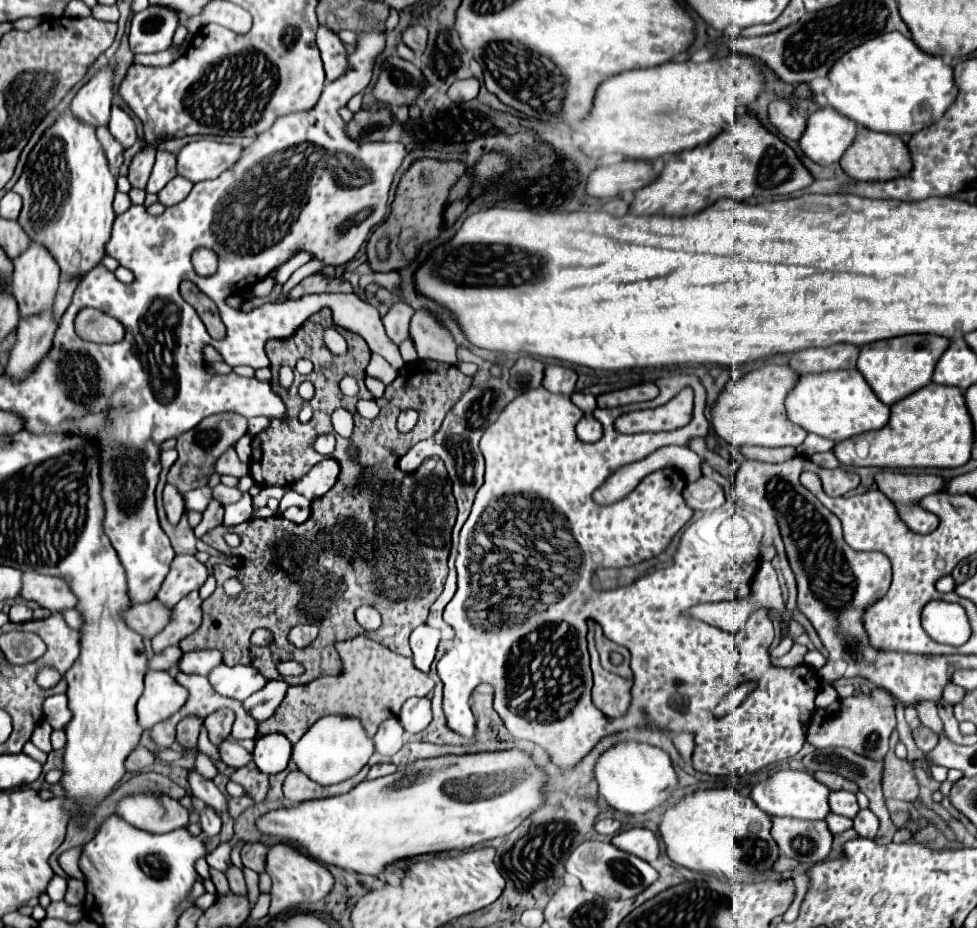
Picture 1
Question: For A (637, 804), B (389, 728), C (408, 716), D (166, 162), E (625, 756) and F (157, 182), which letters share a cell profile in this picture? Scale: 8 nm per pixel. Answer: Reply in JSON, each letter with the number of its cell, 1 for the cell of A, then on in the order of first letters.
{"A":1,"B":2,"C":3,"D":4,"E":1,"F":4}

